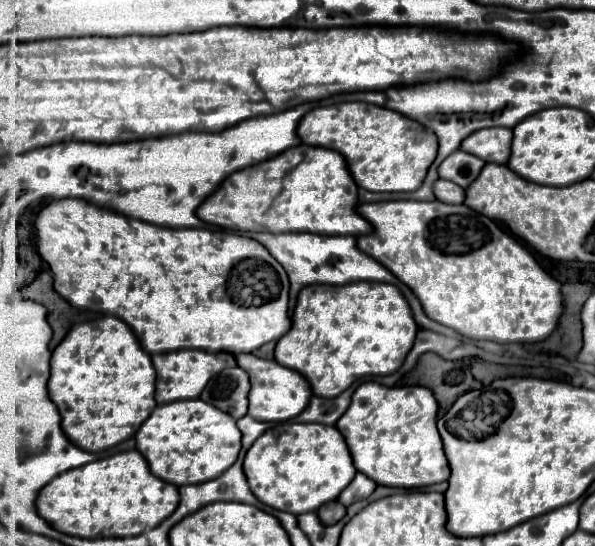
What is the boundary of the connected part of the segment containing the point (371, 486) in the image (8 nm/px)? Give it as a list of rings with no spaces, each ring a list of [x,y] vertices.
[[[357,472],[355,474],[355,478],[349,482],[349,486],[339,494],[339,502],[343,504],[343,506],[349,506],[349,504],[353,504],[353,502],[357,502],[357,500],[363,500],[363,498],[369,498],[369,494],[375,490],[375,482],[373,480],[369,480],[365,474],[361,474],[361,472]]]

